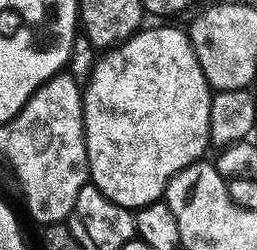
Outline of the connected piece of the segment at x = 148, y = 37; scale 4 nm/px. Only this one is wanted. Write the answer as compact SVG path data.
M149 28L141 30L130 36L123 44L116 44L113 48L103 51L95 59L94 68L90 78L84 84L82 94L82 117L84 118L84 134L86 135L86 153L88 154L89 183L96 185L100 194L104 194L112 202L120 206L137 210L157 204L166 195L166 183L173 178L184 166L194 164L207 155L206 148L211 147L210 142L210 97L212 89L204 78L204 70L200 70L200 62L196 62L196 54L190 45L189 35L178 28Z

